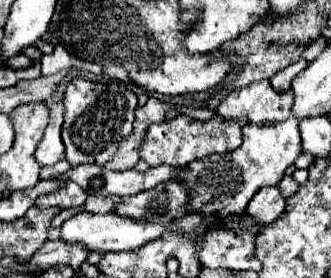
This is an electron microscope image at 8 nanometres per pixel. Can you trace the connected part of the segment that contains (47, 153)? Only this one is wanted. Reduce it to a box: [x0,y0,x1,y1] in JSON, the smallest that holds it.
[34,100,64,166]

